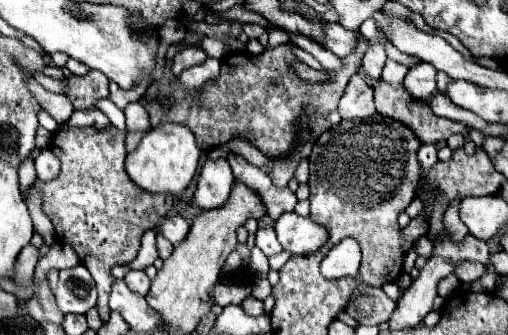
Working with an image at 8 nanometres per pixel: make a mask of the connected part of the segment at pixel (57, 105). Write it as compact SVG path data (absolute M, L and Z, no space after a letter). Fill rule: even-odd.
M26 79L26 87L28 91L34 95L34 99L38 101L38 105L48 111L48 115L60 125L64 123L70 115L72 115L72 105L68 103L68 99L64 99L62 93L50 93L46 91L42 85L38 85L34 79Z

